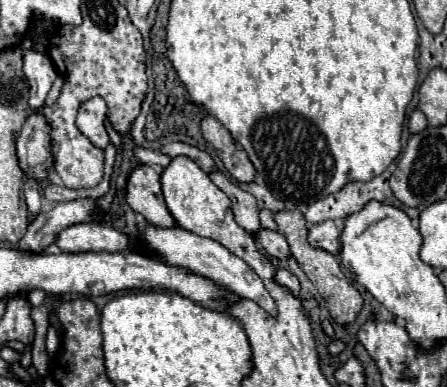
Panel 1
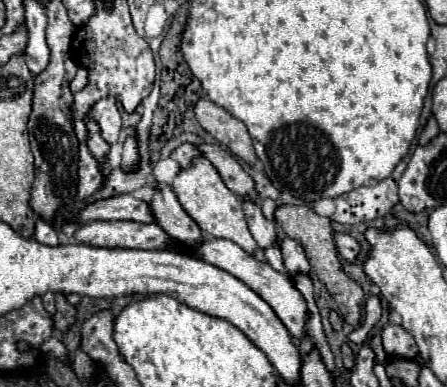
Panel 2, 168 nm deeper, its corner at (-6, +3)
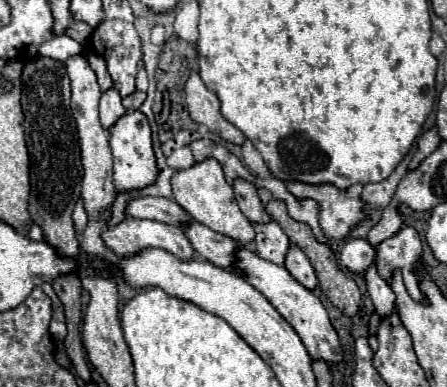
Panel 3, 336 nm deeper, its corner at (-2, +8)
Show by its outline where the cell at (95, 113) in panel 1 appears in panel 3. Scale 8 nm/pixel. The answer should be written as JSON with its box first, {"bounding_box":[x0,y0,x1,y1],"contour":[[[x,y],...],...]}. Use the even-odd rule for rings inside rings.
{"bounding_box":[100,88,126,130],"contour":[[[114,88],[106,90],[100,98],[100,122],[102,122],[102,126],[108,130],[124,114],[126,114],[126,108],[122,106],[120,94]]]}

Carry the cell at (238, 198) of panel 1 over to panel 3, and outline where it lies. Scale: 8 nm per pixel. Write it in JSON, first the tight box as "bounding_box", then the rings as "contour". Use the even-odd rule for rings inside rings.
{"bounding_box":[252,222,290,266],"contour":[[[276,222],[268,224],[252,224],[256,230],[256,254],[264,260],[270,260],[278,266],[284,264],[286,252],[290,248],[288,236],[282,232],[282,228]]]}

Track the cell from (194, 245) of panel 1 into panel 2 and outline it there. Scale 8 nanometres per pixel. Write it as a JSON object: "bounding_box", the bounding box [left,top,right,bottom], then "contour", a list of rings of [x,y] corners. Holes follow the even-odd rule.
{"bounding_box":[196,239,308,339],"contour":[[[204,239],[200,245],[196,245],[196,253],[202,261],[228,271],[230,275],[234,275],[236,279],[244,281],[254,293],[258,293],[278,315],[278,319],[284,323],[284,327],[292,333],[292,337],[300,339],[304,335],[304,321],[308,317],[306,311],[306,301],[302,299],[302,295],[296,291],[296,287],[292,285],[290,277],[286,273],[278,273],[274,271],[268,263],[258,261],[256,257],[248,255],[244,249],[240,249],[236,243],[228,241],[228,239]]]}

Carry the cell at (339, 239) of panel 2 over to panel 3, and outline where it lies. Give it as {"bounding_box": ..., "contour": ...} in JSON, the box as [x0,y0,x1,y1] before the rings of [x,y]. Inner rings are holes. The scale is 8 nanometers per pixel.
{"bounding_box":[340,238,374,274],"contour":[[[356,238],[356,240],[348,240],[346,246],[342,248],[342,256],[340,262],[344,268],[348,268],[354,274],[366,274],[366,270],[372,266],[374,262],[374,248],[368,244],[368,240]]]}

